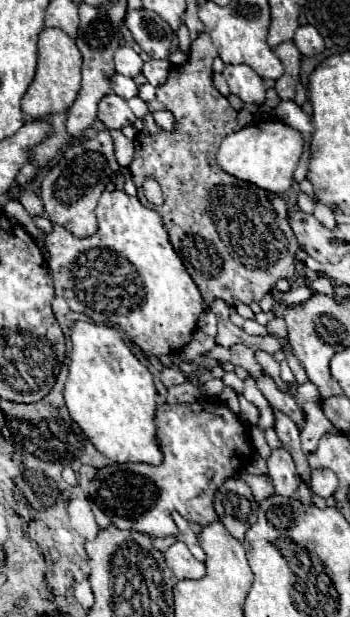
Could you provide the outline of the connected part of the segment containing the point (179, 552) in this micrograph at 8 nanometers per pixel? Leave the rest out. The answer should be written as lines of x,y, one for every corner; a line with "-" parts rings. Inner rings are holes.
179,540
165,550
165,560
167,560
167,566
175,572
175,576
179,580
201,578
205,574
205,564
195,560
193,554
189,552
189,548

